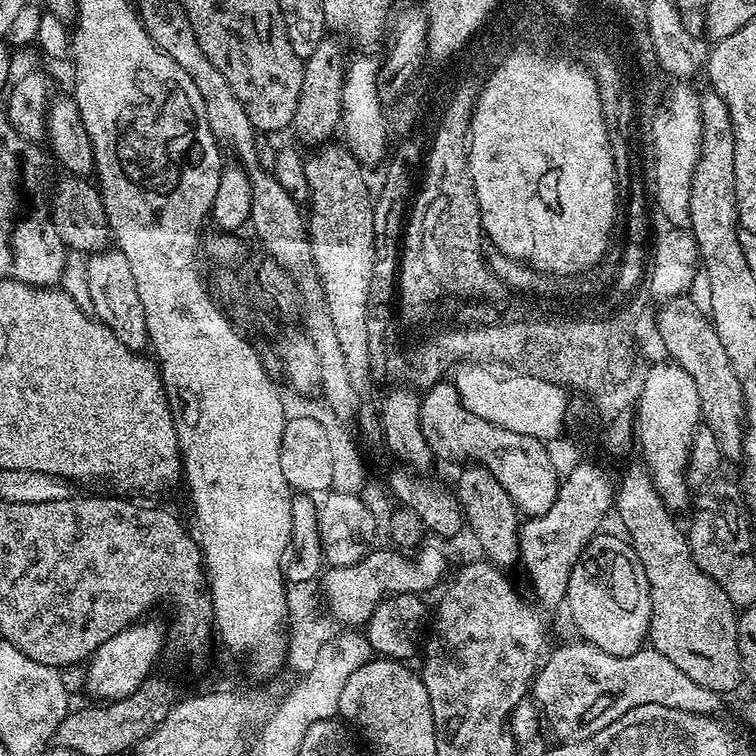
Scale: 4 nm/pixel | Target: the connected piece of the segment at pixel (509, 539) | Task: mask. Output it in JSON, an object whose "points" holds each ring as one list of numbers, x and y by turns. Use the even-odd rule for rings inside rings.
{"points":[[469,463,468,468,460,472,460,477,456,480,454,495,460,502,463,517,472,523,472,532,476,535,476,540,480,543,480,548,485,557,498,568,511,569,512,563,520,560,520,525,522,523,521,513,516,507,516,503,506,494,506,489,502,487,502,482,490,474,481,464]]}

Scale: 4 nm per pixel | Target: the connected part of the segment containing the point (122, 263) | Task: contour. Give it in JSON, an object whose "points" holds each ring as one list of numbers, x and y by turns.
{"points":[[112,246,103,252,91,253,86,263,86,288,90,290,91,315,101,320,131,352,143,353,149,347,146,310,142,310,138,282,134,282,134,273,130,271,130,262,126,262,126,254]]}

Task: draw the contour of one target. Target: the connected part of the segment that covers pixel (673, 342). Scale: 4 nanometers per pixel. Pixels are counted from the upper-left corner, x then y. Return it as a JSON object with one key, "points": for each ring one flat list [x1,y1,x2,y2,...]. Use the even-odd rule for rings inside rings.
{"points":[[679,295,665,301,657,311,656,322,660,336,666,345,668,358,682,366,697,387,700,415,718,441,721,455,728,461,743,457,744,395,734,375,726,350,719,341,716,328,709,317,699,312,687,295]]}

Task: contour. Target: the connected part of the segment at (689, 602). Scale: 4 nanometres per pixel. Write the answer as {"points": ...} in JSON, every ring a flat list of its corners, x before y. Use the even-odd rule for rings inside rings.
{"points":[[637,466,618,480,618,487,614,492,614,512,620,515,624,523,626,539,631,544,634,554,638,554,638,562,642,562,642,570,646,570,646,582,648,593,652,603,652,613,648,623,648,640,651,647,657,652,670,658,682,674,694,678,698,686,706,686,710,690,721,694,727,694,731,688,742,684,742,673,740,670,740,651,736,641,736,621,738,609,726,598,722,586,714,582,694,562,690,554,688,537,683,527,676,525,673,509,667,508,662,502,656,488,652,484,652,477,648,475,647,468]]}

